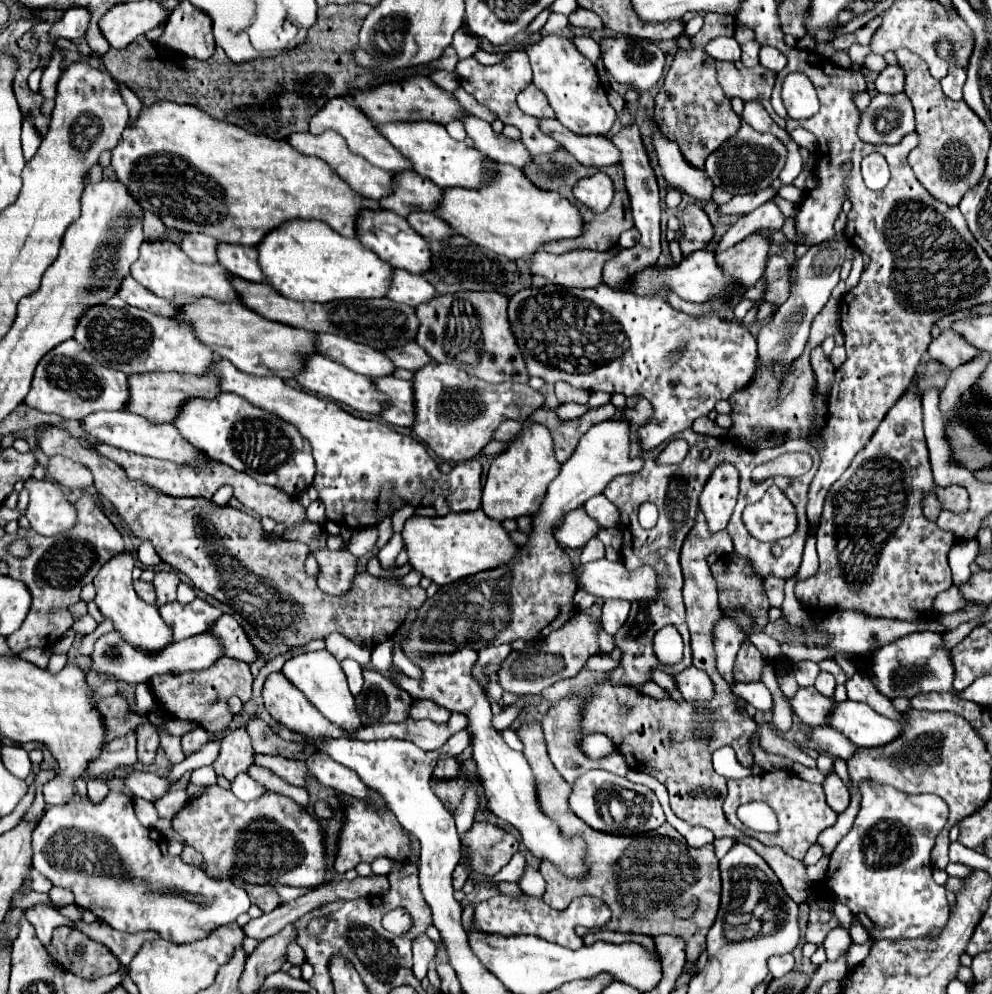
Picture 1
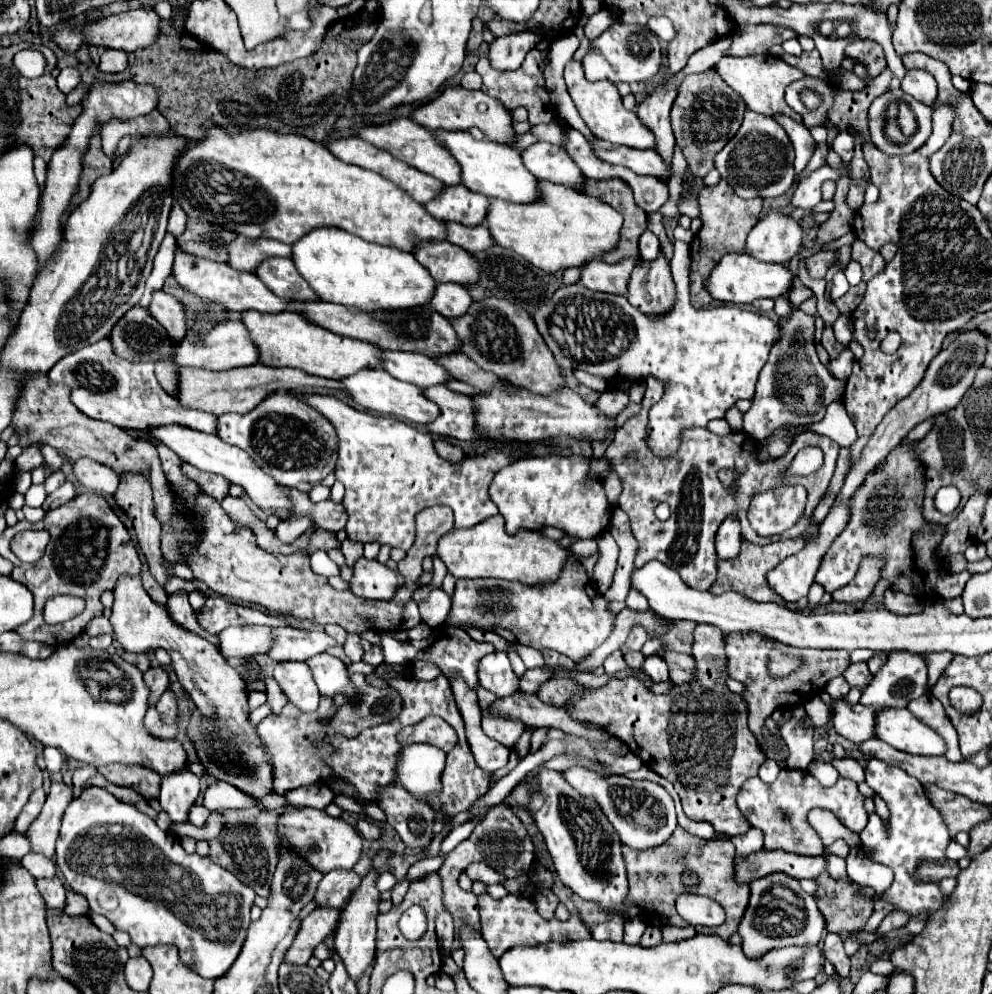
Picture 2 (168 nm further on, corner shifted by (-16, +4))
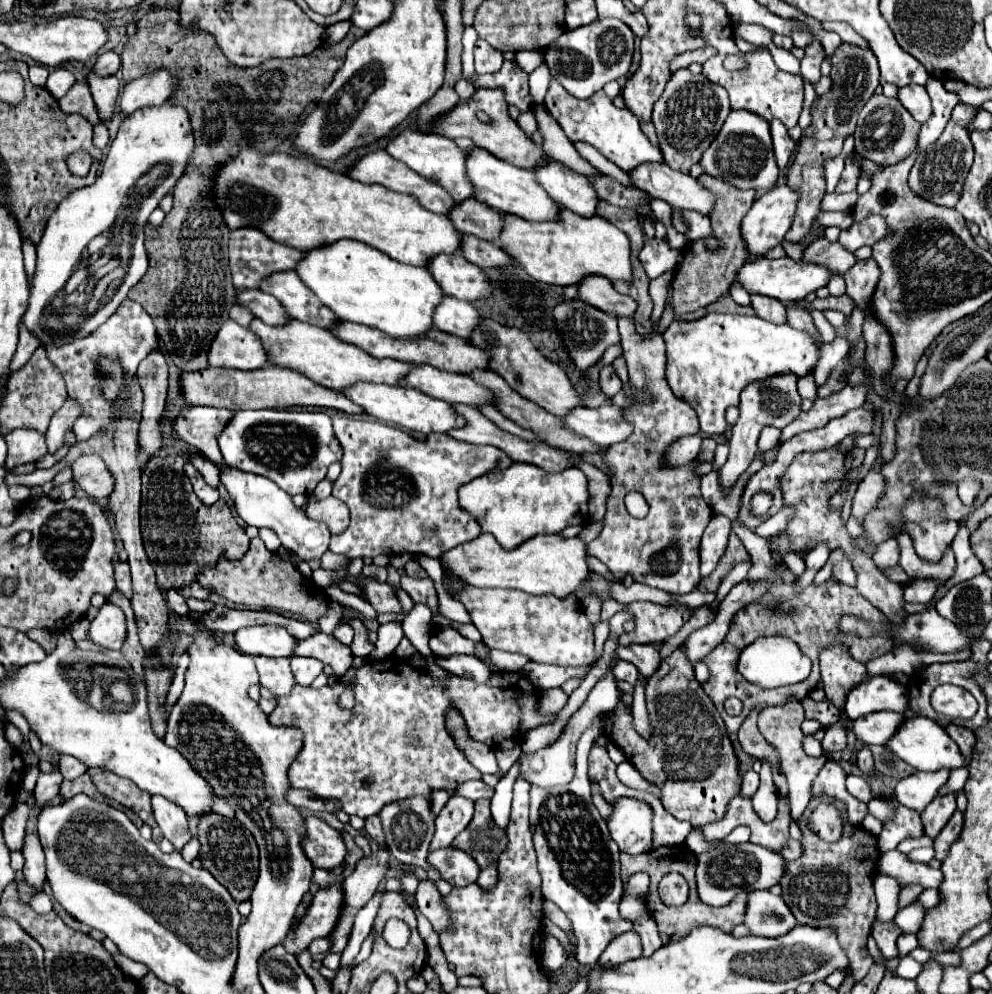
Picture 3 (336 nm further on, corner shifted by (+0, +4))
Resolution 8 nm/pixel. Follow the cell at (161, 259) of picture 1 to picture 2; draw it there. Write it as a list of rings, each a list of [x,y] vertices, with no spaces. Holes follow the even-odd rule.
[[[176,249],[176,261],[172,265],[172,277],[192,295],[202,297],[204,301],[212,301],[222,305],[228,311],[246,311],[256,309],[262,313],[278,313],[286,311],[286,299],[274,295],[254,273],[240,273],[232,269],[228,263],[208,261],[204,257],[190,257],[182,249]]]

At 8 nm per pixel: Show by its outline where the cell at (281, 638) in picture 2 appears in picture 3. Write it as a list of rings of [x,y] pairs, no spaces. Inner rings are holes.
[[[322,631],[314,633],[312,637],[298,641],[294,655],[314,657],[322,661],[324,665],[330,665],[334,669],[334,677],[340,679],[350,667],[352,667],[352,651],[348,645],[342,645],[332,635],[326,635]]]

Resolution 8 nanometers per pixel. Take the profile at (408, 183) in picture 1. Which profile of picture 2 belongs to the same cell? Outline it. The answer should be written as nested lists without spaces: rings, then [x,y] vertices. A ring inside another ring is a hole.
[[[444,185],[436,199],[428,201],[424,209],[440,221],[456,221],[462,225],[478,225],[484,221],[488,199],[480,193],[472,193],[464,185]]]

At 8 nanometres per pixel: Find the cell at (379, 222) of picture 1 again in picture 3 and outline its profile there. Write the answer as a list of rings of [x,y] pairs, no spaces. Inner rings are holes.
[[[438,255],[430,261],[428,271],[434,275],[446,295],[462,301],[478,301],[492,297],[492,285],[484,271],[462,255]]]

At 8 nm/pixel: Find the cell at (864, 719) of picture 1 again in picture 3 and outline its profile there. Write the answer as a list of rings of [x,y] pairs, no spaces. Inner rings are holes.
[[[916,717],[906,719],[904,725],[896,731],[896,737],[886,743],[886,749],[890,749],[898,759],[906,761],[918,771],[940,771],[940,769],[958,769],[966,765],[966,757],[960,753],[958,745],[950,739],[950,735],[932,719]]]

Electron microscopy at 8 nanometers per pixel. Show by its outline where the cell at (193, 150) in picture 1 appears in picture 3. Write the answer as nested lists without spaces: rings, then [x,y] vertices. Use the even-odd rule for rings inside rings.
[[[242,149],[238,157],[228,159],[218,169],[214,187],[218,187],[218,207],[230,231],[240,227],[254,227],[264,231],[270,239],[296,247],[300,251],[324,247],[340,239],[354,239],[378,251],[384,251],[388,257],[400,263],[426,267],[432,257],[440,253],[458,251],[462,241],[462,235],[456,231],[456,227],[446,215],[436,215],[424,209],[416,201],[416,197],[408,193],[396,193],[396,191],[384,189],[382,185],[364,185],[360,181],[354,181],[348,175],[340,175],[326,167],[314,165],[306,157],[294,157],[286,153],[264,155],[254,149]]]

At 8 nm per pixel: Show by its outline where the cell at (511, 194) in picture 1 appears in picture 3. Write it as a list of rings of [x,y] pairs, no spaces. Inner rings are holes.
[[[564,209],[560,221],[532,223],[520,217],[504,215],[504,231],[500,243],[508,255],[512,255],[524,271],[540,283],[568,287],[578,285],[584,277],[600,275],[610,281],[632,283],[632,263],[630,263],[630,241],[614,227],[610,221],[596,217],[578,217]]]

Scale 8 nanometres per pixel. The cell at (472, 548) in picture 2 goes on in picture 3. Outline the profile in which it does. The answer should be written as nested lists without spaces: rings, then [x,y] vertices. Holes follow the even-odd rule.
[[[482,533],[480,537],[462,543],[440,557],[442,565],[452,571],[452,575],[464,579],[474,587],[504,587],[520,589],[530,595],[554,593],[560,599],[582,589],[590,577],[590,567],[586,563],[586,545],[580,537],[566,539],[562,535],[536,535],[522,543],[520,547],[506,551],[500,543]]]

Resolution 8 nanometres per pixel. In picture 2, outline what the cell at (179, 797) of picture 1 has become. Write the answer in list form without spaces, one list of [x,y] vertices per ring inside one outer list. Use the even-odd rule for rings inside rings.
[[[192,805],[192,809],[190,809],[190,813],[188,813],[188,819],[194,823],[194,825],[204,825],[204,821],[206,821],[206,817],[208,817],[208,809],[204,807],[204,805]]]

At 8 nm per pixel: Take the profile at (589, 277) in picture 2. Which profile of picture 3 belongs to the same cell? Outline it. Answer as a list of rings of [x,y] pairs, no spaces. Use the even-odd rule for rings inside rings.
[[[598,275],[584,279],[578,285],[578,293],[580,293],[580,299],[584,299],[584,303],[614,317],[632,317],[638,309],[638,303],[632,297],[620,295],[608,279]]]

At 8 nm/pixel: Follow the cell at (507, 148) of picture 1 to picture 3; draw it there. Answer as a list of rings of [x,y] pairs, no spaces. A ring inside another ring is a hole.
[[[548,161],[546,165],[534,169],[534,175],[546,193],[562,207],[578,215],[596,215],[600,197],[584,175],[578,175],[560,161]]]

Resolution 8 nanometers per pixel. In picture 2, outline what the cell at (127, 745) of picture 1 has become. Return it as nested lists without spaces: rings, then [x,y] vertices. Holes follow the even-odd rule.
[[[154,707],[148,709],[148,713],[144,717],[144,725],[146,725],[148,733],[152,733],[154,737],[160,737],[160,739],[174,739],[178,733],[178,723],[172,723],[172,725],[162,723]]]

